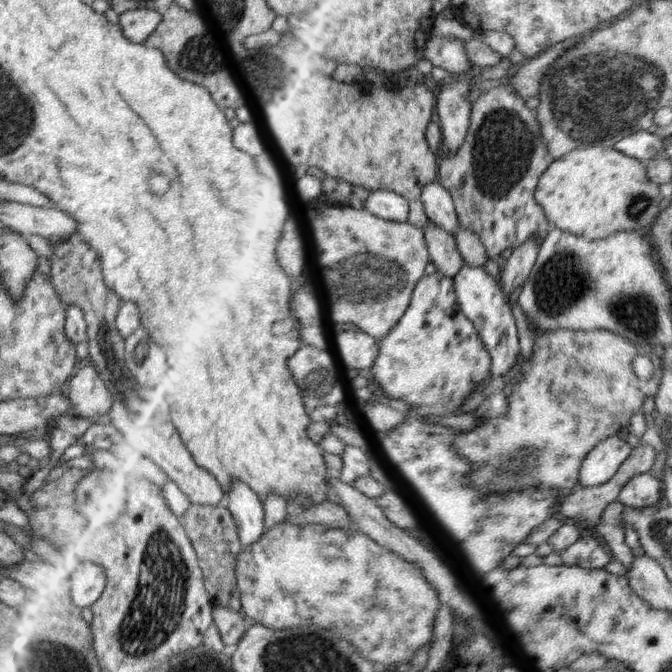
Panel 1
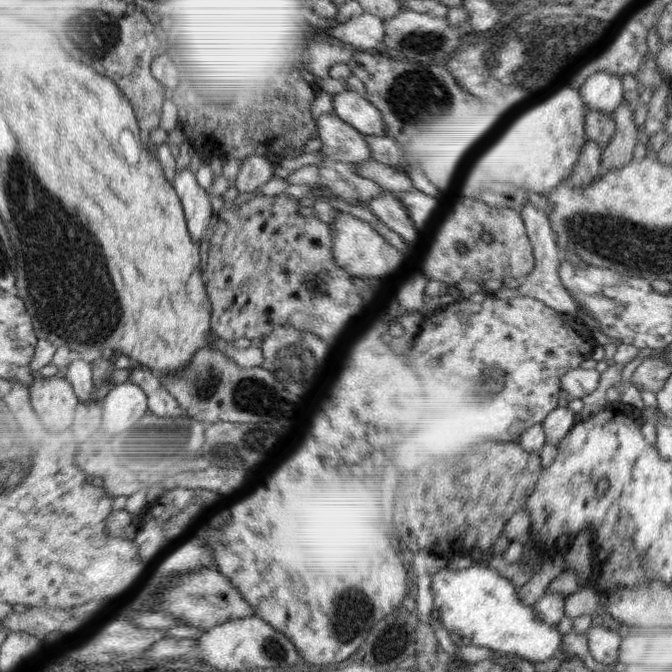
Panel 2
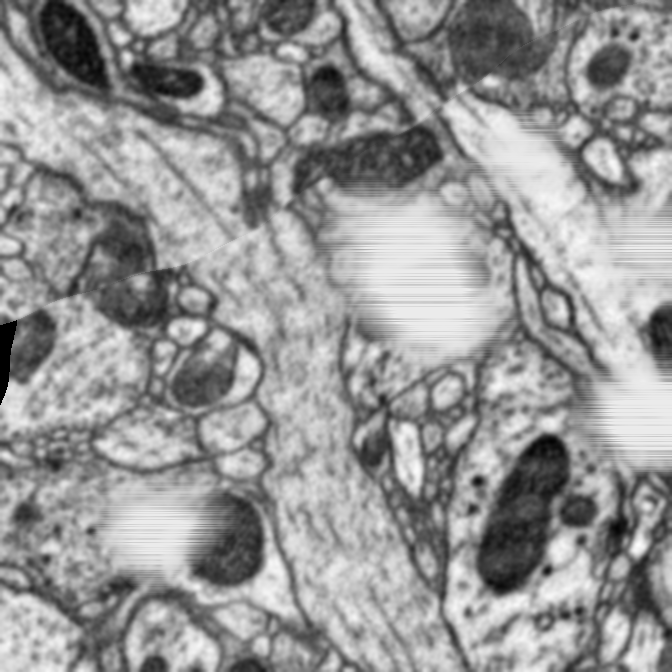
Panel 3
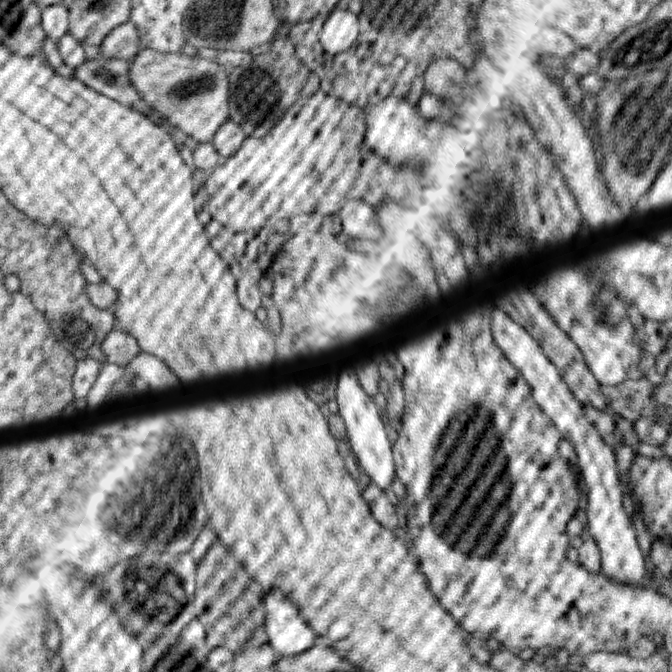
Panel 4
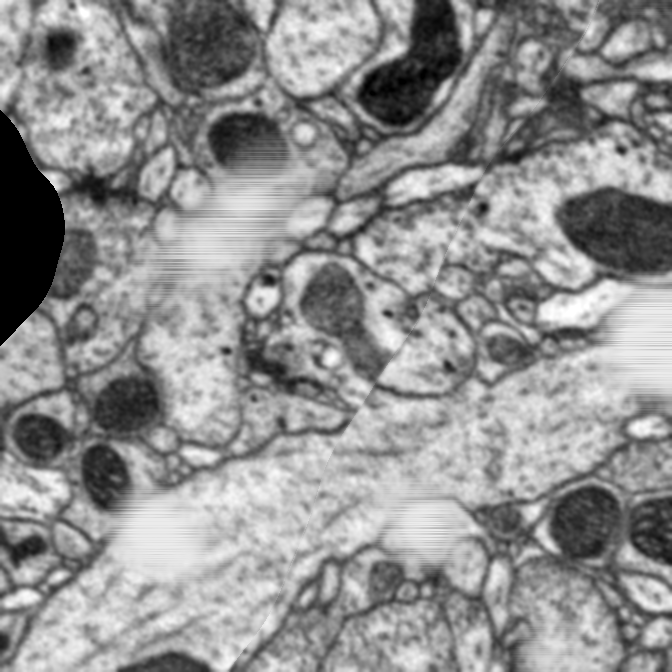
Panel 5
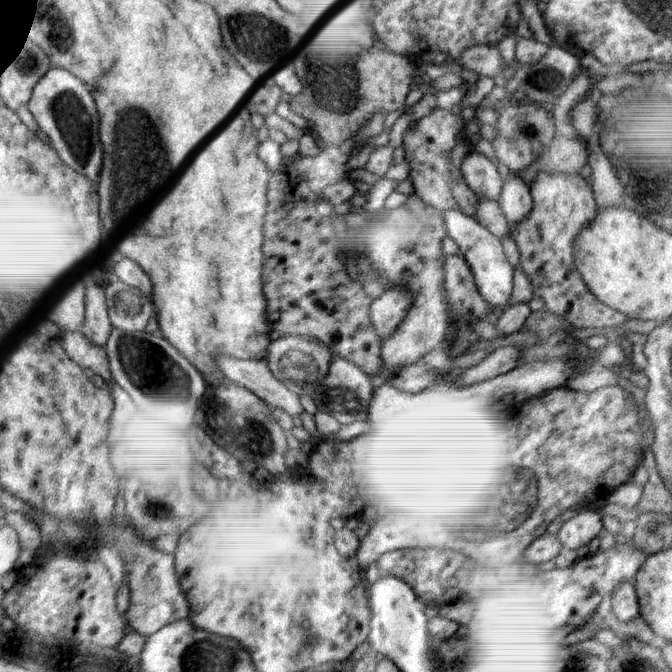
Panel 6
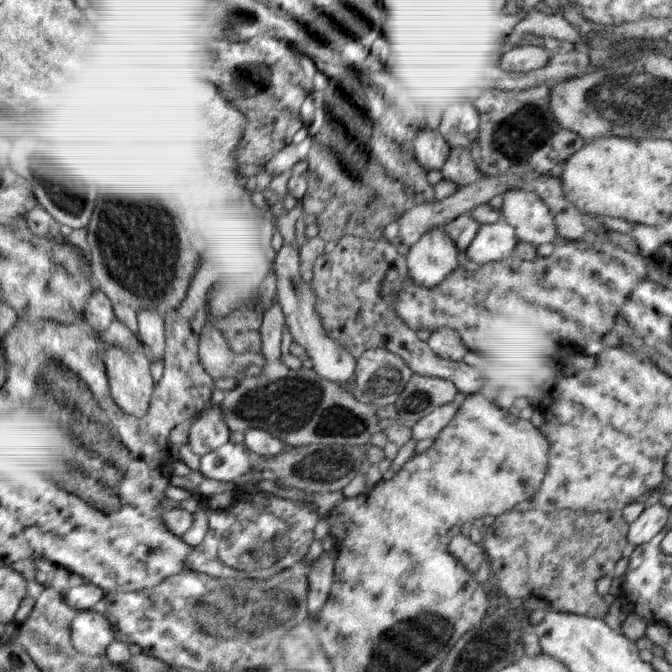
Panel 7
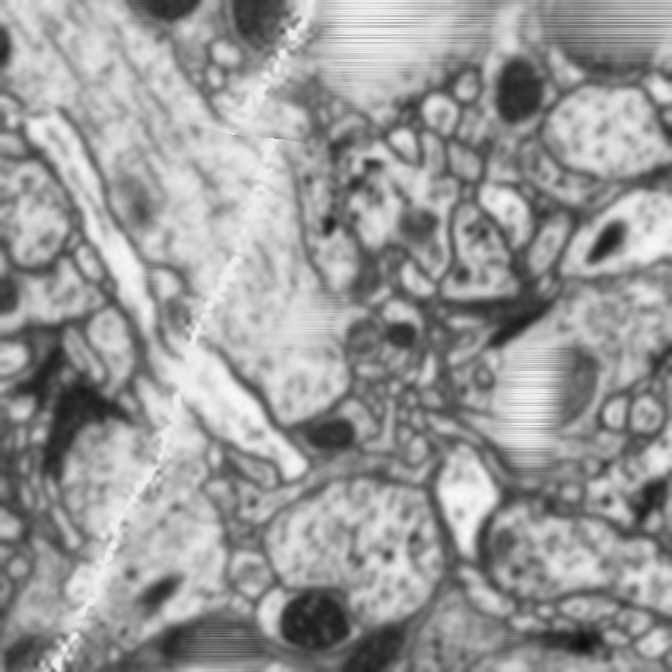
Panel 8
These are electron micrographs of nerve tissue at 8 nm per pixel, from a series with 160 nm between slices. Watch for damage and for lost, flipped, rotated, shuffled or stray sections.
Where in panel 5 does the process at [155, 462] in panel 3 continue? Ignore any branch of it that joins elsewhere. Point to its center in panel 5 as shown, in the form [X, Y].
[474, 644]

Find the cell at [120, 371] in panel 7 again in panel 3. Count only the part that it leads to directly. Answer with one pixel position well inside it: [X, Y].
[227, 430]

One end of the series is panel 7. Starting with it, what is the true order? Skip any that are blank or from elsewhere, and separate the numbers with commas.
7, 2, 6, 8, 1, 5, 4, 3

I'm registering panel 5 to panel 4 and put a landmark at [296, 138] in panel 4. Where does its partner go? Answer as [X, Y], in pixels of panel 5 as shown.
[168, 372]

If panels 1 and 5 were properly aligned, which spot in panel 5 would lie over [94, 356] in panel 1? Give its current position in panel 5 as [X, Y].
[428, 579]

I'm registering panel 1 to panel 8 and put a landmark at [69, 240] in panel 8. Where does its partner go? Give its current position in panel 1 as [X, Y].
[49, 291]

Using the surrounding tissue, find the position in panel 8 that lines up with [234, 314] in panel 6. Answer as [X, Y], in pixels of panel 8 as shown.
[295, 291]

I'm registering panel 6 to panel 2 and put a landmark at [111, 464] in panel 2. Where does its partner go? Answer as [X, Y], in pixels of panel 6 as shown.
[115, 370]

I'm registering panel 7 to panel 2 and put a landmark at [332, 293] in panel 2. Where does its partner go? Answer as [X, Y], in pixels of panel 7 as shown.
[403, 331]

